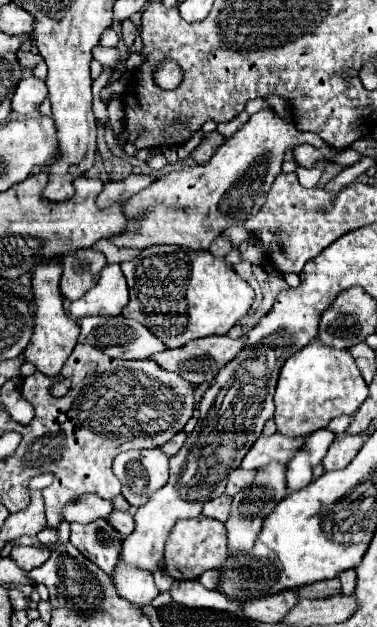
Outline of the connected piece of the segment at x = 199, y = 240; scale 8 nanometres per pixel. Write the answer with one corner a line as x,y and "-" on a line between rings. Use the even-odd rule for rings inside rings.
272,108
256,112
236,134
224,140
208,164
186,164
180,170
160,176
148,188
132,196
124,204
128,216
146,210
148,216
140,228
128,228
124,234
110,238
110,242
124,248
178,244
192,250
206,250
224,228
236,226
260,210
282,170
286,152
298,144
298,130
292,120
278,116

